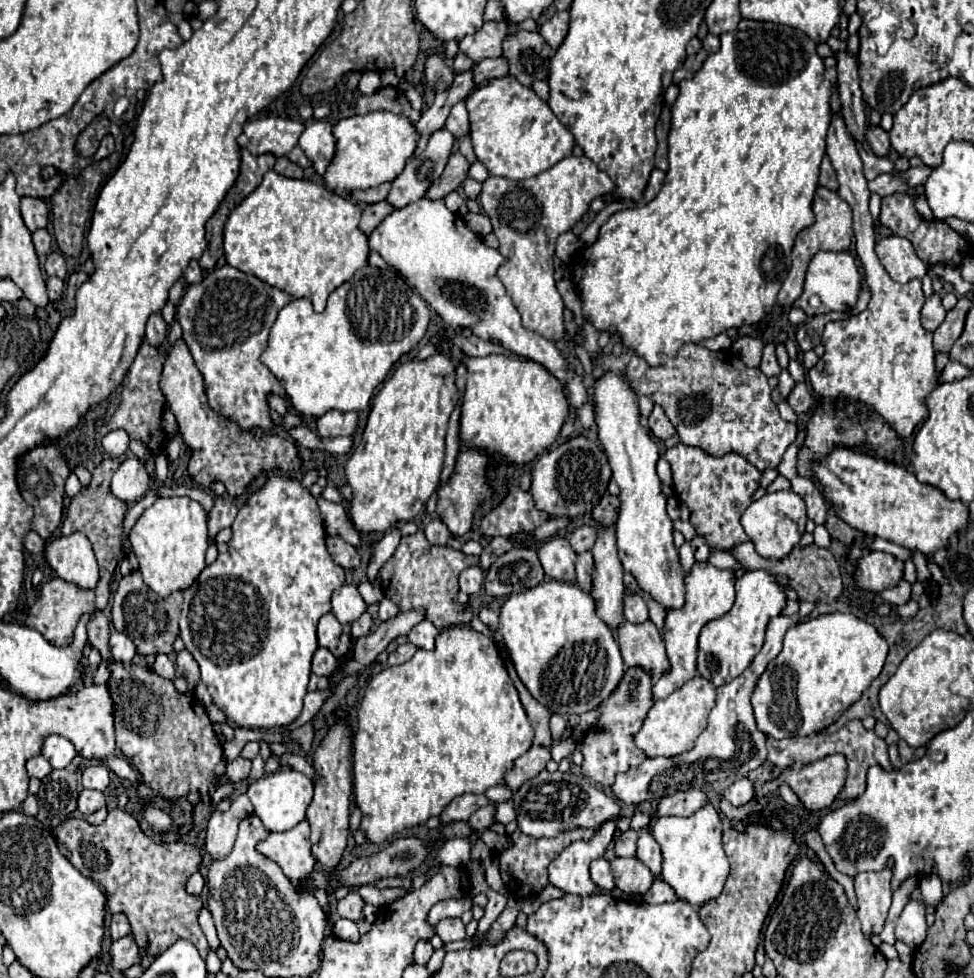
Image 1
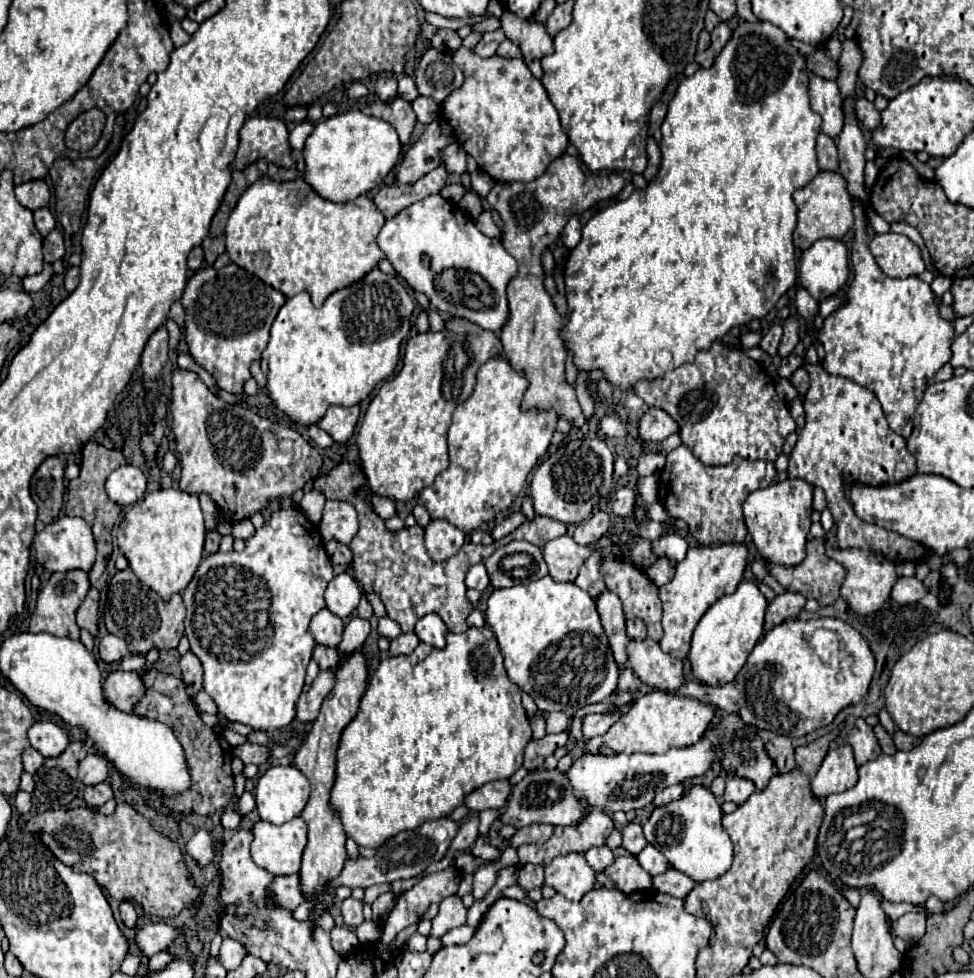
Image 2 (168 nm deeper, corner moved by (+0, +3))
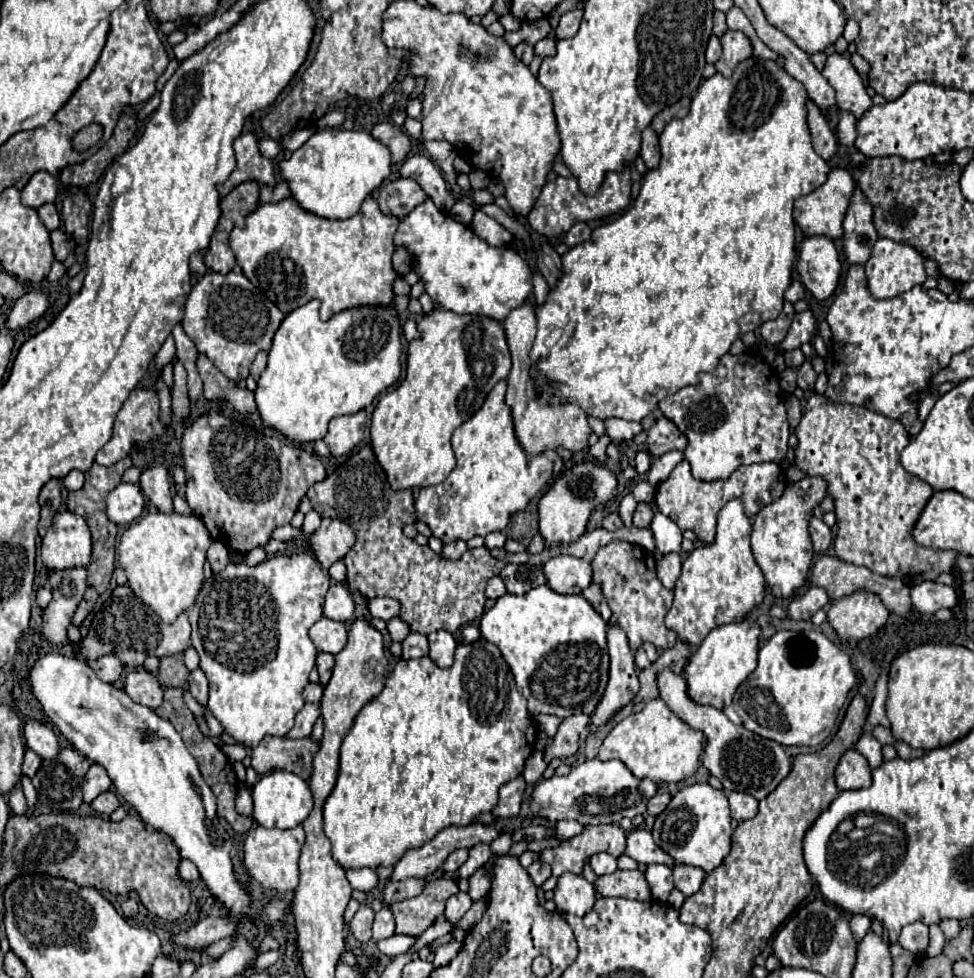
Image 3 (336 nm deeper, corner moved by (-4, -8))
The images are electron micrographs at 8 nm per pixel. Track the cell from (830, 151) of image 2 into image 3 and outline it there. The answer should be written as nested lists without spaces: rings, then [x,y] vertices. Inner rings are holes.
[[[807,99],[807,125],[809,125],[813,149],[817,151],[817,155],[823,159],[831,159],[837,151],[837,141],[827,125],[821,109],[811,99]]]

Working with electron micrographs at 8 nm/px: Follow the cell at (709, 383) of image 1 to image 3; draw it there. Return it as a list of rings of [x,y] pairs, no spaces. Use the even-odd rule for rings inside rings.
[[[727,353],[713,373],[699,375],[697,385],[683,387],[659,403],[663,415],[689,439],[685,459],[695,479],[717,481],[729,477],[739,465],[785,459],[789,421],[779,391],[779,379],[765,361],[749,353]]]

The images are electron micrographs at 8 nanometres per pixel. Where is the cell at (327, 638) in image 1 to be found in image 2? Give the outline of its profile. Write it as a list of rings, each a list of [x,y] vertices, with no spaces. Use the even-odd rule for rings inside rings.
[[[323,608],[321,612],[317,612],[317,614],[311,618],[309,630],[311,630],[313,638],[317,640],[317,644],[335,648],[335,646],[341,642],[343,620],[341,620],[339,616],[335,616],[333,612],[329,612],[327,608]]]

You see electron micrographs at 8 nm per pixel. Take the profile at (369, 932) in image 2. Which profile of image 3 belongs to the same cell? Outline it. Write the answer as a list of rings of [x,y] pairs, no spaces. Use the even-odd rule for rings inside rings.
[[[393,935],[389,939],[379,941],[377,947],[381,953],[385,953],[389,957],[397,957],[401,953],[407,953],[415,945],[415,941],[417,941],[417,937],[413,937],[413,935]]]

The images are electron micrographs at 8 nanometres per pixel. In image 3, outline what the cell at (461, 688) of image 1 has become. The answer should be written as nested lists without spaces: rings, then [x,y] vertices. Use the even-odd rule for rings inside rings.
[[[479,639],[471,645],[465,645],[465,643],[459,645],[455,651],[455,663],[449,669],[439,669],[429,657],[421,657],[415,661],[399,661],[395,665],[393,673],[389,675],[383,691],[371,703],[367,703],[361,709],[361,713],[355,717],[353,729],[343,739],[337,783],[335,783],[333,791],[329,793],[329,797],[325,799],[325,807],[323,807],[323,821],[325,821],[323,831],[333,845],[333,849],[331,849],[333,859],[343,869],[363,869],[363,867],[377,869],[379,865],[381,867],[393,867],[405,855],[407,849],[415,849],[415,847],[423,845],[425,841],[435,837],[435,833],[439,833],[441,829],[449,827],[449,825],[471,825],[471,823],[475,823],[475,819],[481,813],[495,809],[499,787],[503,783],[515,779],[517,775],[521,775],[525,759],[533,751],[533,741],[535,741],[535,727],[533,727],[529,711],[527,711],[527,699],[517,691],[513,675],[507,667],[503,655],[499,653],[499,649],[493,643]]]

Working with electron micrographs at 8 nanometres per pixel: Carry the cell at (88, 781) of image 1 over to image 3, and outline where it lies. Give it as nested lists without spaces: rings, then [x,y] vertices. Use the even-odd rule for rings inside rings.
[[[93,763],[85,775],[85,781],[83,781],[83,801],[91,803],[97,795],[101,795],[109,789],[111,789],[111,779],[109,779],[105,767]]]

